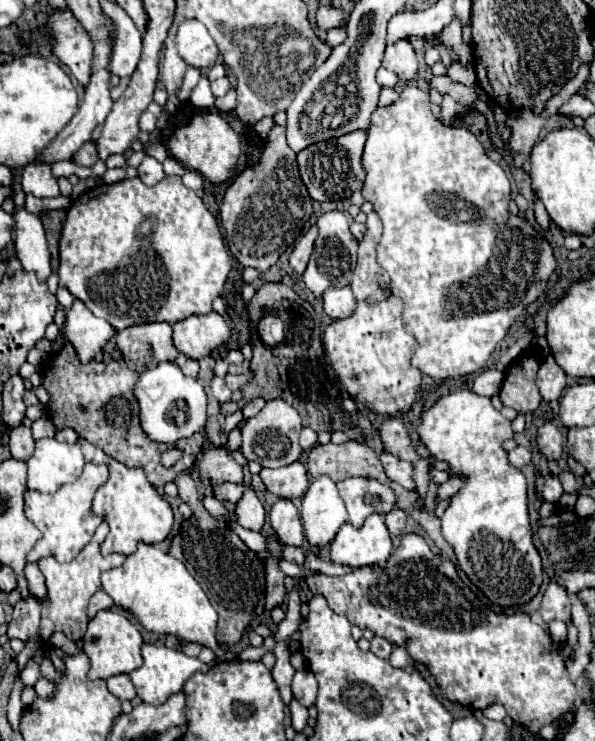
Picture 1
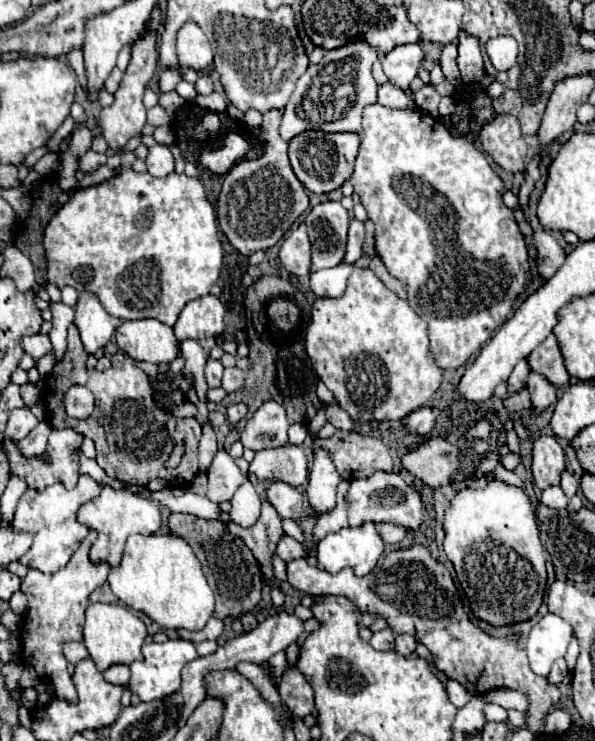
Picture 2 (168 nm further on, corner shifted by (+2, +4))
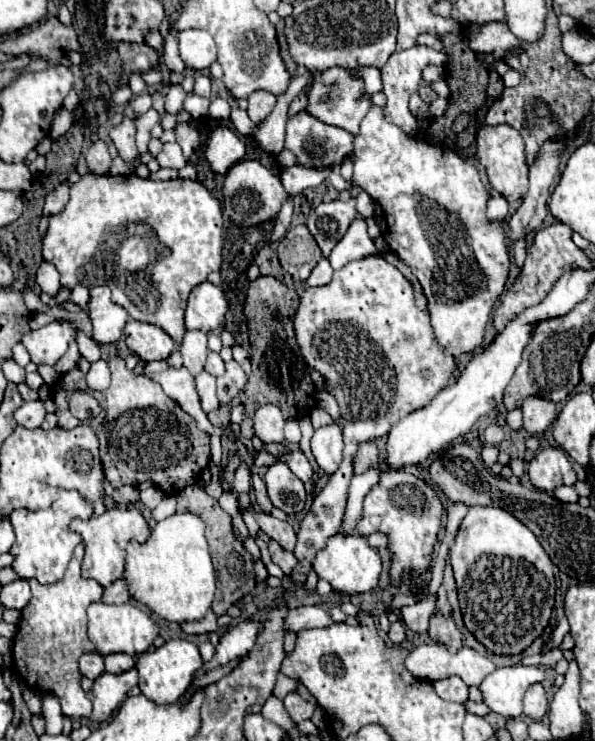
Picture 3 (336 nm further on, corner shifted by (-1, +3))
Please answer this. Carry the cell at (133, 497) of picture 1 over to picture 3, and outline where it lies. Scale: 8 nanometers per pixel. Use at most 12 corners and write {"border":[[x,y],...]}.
{"border":[[136,505],[74,519],[86,543],[82,577],[122,577],[126,545],[150,525]]}

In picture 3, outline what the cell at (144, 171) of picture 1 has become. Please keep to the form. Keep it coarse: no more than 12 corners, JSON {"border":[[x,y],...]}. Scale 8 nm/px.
{"border":[[166,143],[156,161],[160,167],[182,169],[186,159],[178,143]]}

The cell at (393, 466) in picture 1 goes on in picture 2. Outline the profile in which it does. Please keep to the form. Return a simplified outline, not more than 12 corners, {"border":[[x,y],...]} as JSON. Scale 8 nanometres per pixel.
{"border":[[337,402],[329,404],[327,420],[339,430],[355,430],[355,422]]}

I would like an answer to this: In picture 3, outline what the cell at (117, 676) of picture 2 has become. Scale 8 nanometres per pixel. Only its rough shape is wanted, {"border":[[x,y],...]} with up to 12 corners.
{"border":[[124,653],[106,655],[106,671],[116,675],[134,667]]}

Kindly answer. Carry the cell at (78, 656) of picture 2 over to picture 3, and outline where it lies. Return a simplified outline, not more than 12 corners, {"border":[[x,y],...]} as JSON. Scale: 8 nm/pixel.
{"border":[[98,653],[78,659],[80,673],[96,679],[104,673],[104,659]]}

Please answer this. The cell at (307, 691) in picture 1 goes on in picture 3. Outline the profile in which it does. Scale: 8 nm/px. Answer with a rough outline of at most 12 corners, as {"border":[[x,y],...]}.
{"border":[[298,691],[284,697],[290,717],[296,723],[310,719],[314,703],[302,699]]}

